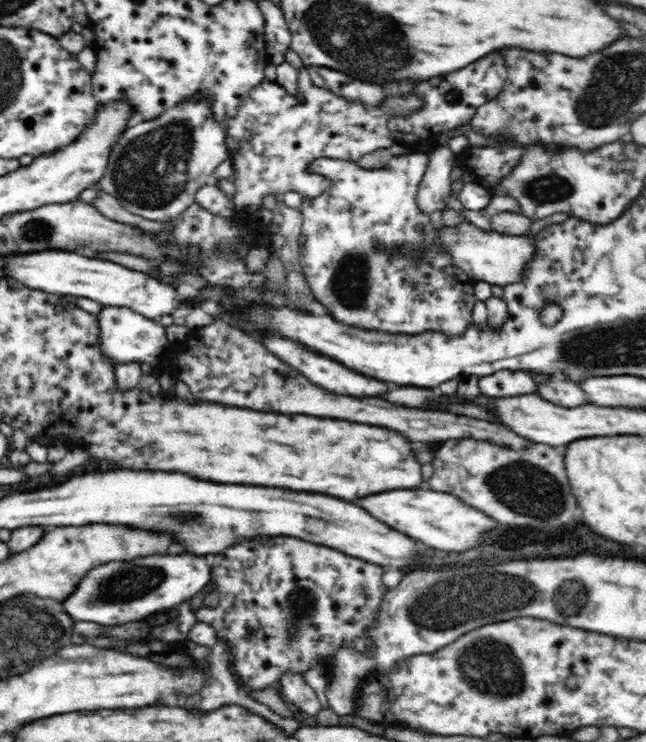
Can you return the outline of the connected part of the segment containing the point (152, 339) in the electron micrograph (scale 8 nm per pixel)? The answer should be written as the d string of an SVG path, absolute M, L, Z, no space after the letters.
M103 305L97 314L97 321L100 352L114 366L128 362L148 362L154 366L169 344L164 326L158 320L146 318L128 307Z

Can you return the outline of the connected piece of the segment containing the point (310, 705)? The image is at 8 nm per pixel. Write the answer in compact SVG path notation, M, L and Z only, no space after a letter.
M286 672L279 680L280 696L297 710L305 711L310 716L316 716L322 709L314 689L304 680L298 672Z

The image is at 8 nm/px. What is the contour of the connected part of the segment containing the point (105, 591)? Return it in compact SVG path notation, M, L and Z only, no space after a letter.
M183 551L166 553L165 555L148 556L148 558L132 559L132 562L110 561L98 568L90 570L84 578L78 590L74 590L64 602L62 608L72 616L74 620L97 622L106 627L123 625L127 622L136 624L145 620L148 616L159 611L176 608L180 603L192 600L197 592L200 592L208 582L212 580L210 567L206 564L205 557L193 555Z

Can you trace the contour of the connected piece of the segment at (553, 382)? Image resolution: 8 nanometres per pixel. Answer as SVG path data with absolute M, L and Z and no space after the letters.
M560 376L540 381L537 393L537 396L566 408L582 406L589 402L588 396L577 383Z

